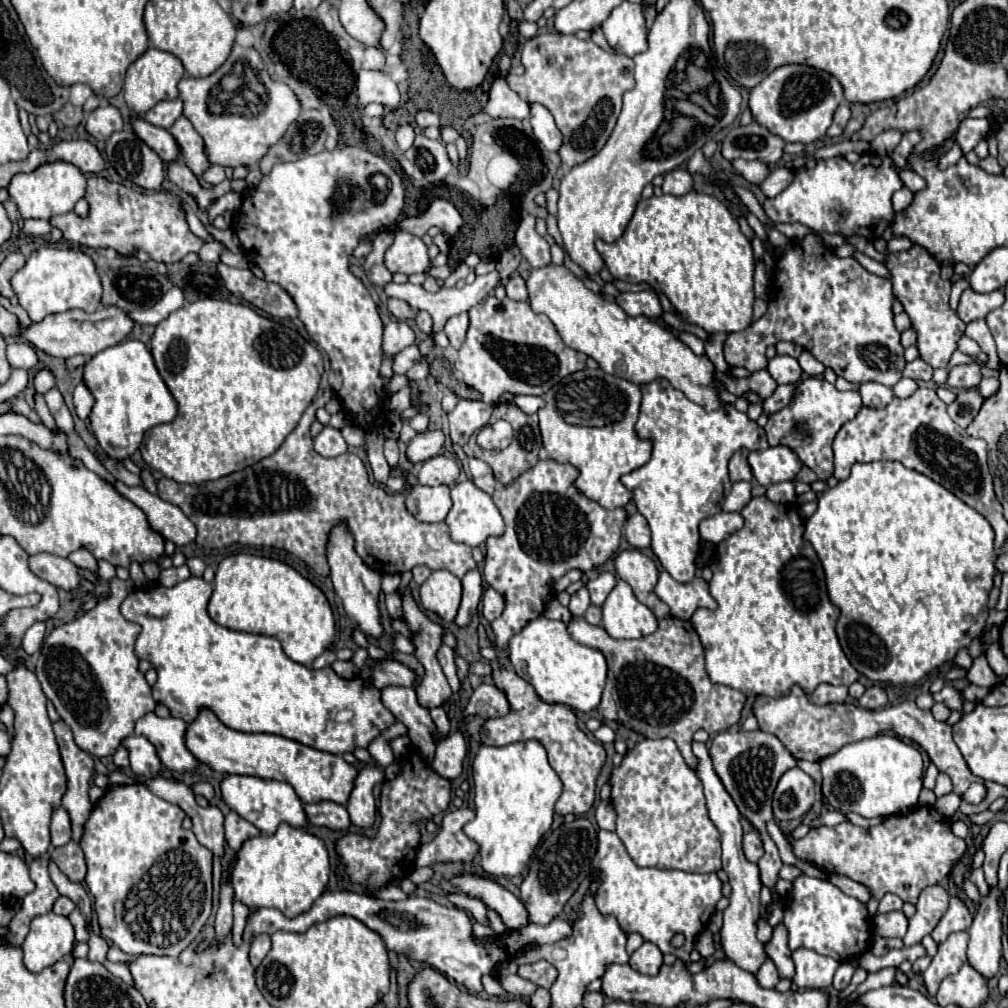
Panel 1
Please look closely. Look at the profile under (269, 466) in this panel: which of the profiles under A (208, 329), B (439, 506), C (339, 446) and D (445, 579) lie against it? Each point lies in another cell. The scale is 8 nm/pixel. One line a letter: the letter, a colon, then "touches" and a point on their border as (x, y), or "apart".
A: touches (248, 465)
B: touches (414, 515)
C: touches (322, 455)
D: touches (448, 571)

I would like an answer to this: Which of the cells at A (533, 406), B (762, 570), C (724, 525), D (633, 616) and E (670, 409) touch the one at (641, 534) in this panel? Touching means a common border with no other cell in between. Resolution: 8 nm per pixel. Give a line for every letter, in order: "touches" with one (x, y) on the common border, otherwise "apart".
A: apart
B: apart
C: apart
D: apart
E: touches (648, 524)

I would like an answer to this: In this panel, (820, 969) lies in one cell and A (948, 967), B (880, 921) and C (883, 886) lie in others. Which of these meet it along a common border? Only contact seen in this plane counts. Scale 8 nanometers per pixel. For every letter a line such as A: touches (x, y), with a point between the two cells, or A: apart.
A: apart
B: apart
C: apart

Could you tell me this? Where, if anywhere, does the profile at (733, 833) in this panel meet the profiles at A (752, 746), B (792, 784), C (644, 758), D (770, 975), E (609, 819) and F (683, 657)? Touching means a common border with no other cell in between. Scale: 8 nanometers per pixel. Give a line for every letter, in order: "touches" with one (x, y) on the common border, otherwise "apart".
A: touches (721, 781)
B: apart
C: touches (709, 816)
D: touches (760, 967)
E: apart
F: touches (693, 755)

